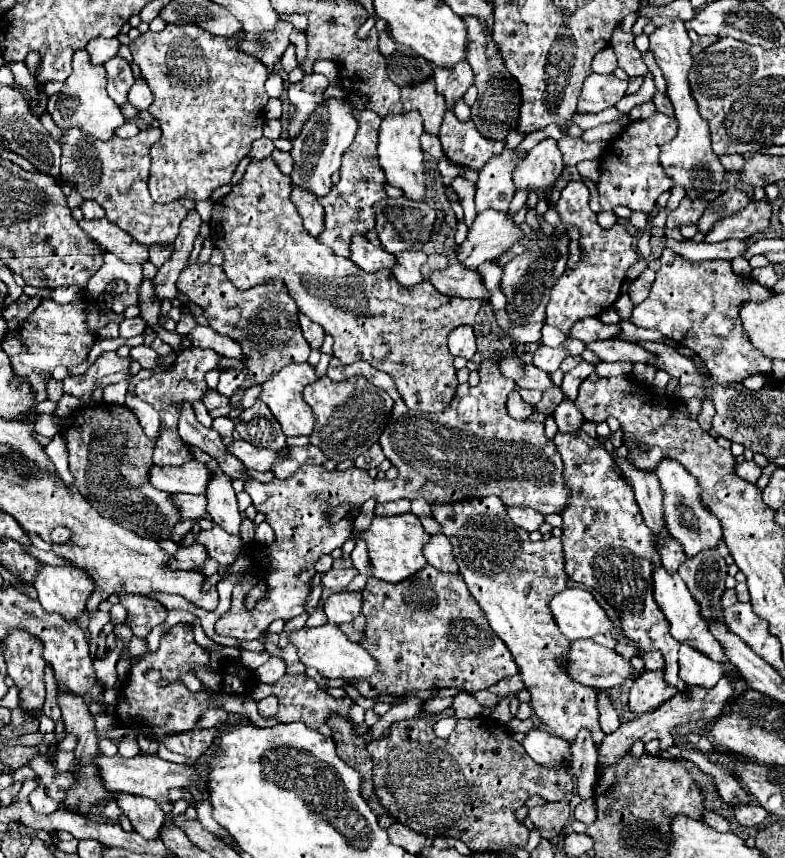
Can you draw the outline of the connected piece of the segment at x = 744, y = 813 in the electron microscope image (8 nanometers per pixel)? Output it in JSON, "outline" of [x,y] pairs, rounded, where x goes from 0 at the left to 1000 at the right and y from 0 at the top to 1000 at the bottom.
{"outline":[[[940,937],[935,942],[935,949],[938,949],[938,956],[945,960],[945,963],[963,963],[963,960],[971,960],[978,951],[978,946],[966,939],[966,937]]]}

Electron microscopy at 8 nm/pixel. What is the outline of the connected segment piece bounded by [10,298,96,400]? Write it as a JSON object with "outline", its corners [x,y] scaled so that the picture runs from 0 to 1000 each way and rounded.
{"outline":[[[102,347],[92,354],[71,354],[69,350],[51,350],[48,359],[31,373],[25,382],[25,392],[33,401],[33,410],[25,415],[15,415],[15,429],[20,443],[36,443],[46,457],[46,466],[59,466],[59,441],[66,436],[71,427],[99,427],[110,422],[112,410],[122,396],[122,389],[110,380],[110,350]]]}

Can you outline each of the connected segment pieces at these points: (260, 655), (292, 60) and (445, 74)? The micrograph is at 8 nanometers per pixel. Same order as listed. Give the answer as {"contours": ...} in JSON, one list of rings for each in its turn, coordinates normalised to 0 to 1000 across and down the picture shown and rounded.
{"contours":[[[[308,758],[308,762],[306,762],[308,774],[316,776],[316,779],[321,779],[321,781],[331,779],[331,776],[339,774],[344,767],[346,767],[346,762],[341,762],[341,760],[318,760],[318,758]]],[[[369,51],[367,58],[362,61],[362,68],[359,68],[359,79],[362,79],[362,84],[369,84],[369,82],[375,82],[375,79],[380,77],[380,72],[377,72],[377,61],[375,61],[375,58],[377,58],[375,51]]],[[[596,70],[586,72],[586,77],[576,77],[576,82],[566,82],[566,77],[553,82],[555,105],[568,112],[571,126],[578,126],[578,119],[591,112],[591,107],[604,98],[604,84]]]]}

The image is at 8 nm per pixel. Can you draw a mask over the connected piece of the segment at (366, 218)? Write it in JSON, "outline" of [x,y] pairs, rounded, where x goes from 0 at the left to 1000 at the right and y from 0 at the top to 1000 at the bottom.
{"outline":[[[461,128],[456,131],[456,142],[459,149],[454,154],[451,166],[436,182],[436,196],[433,196],[433,210],[431,214],[423,217],[423,221],[408,231],[413,240],[413,270],[403,277],[408,284],[415,284],[425,296],[441,298],[443,301],[443,282],[454,273],[469,273],[476,268],[476,238],[487,231],[492,231],[492,210],[484,210],[484,193],[482,193],[482,179],[479,179],[479,168],[482,168],[482,152],[487,138],[479,135],[476,128]]]}

